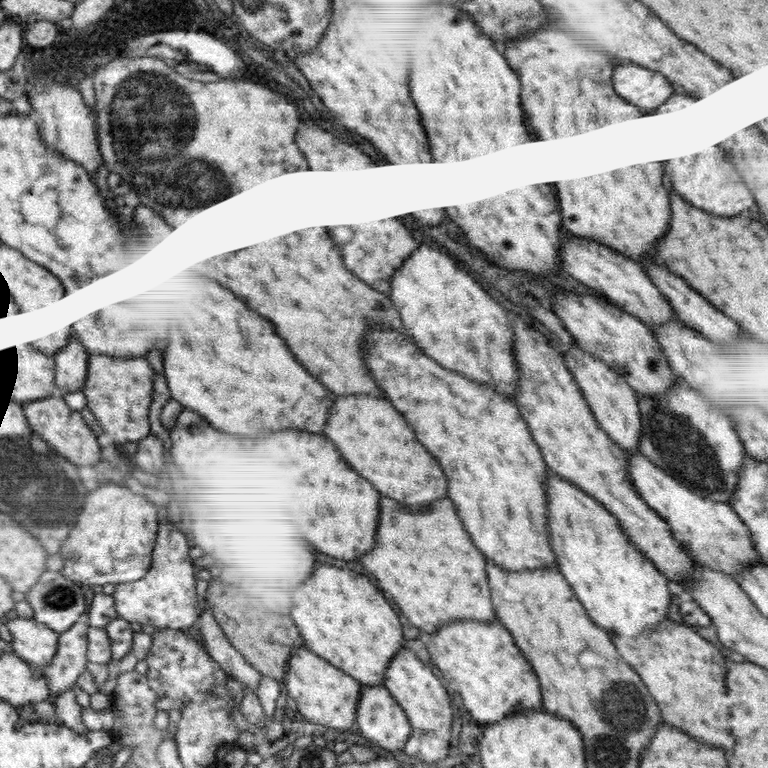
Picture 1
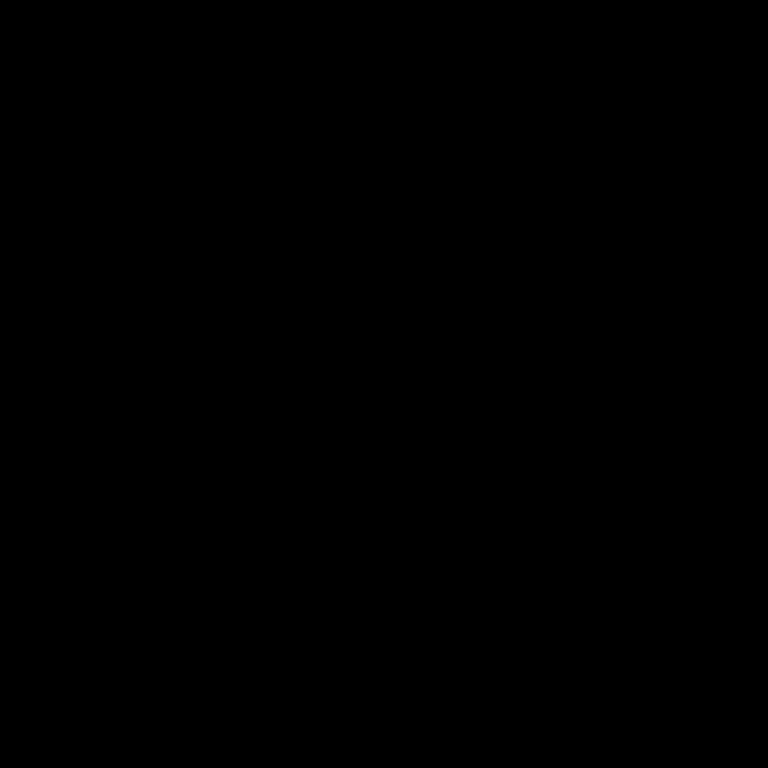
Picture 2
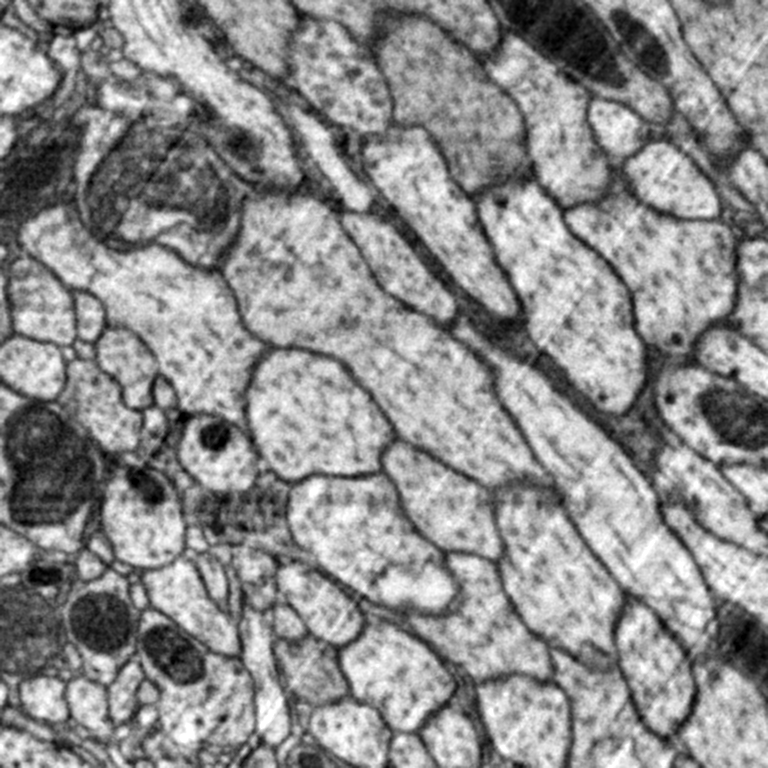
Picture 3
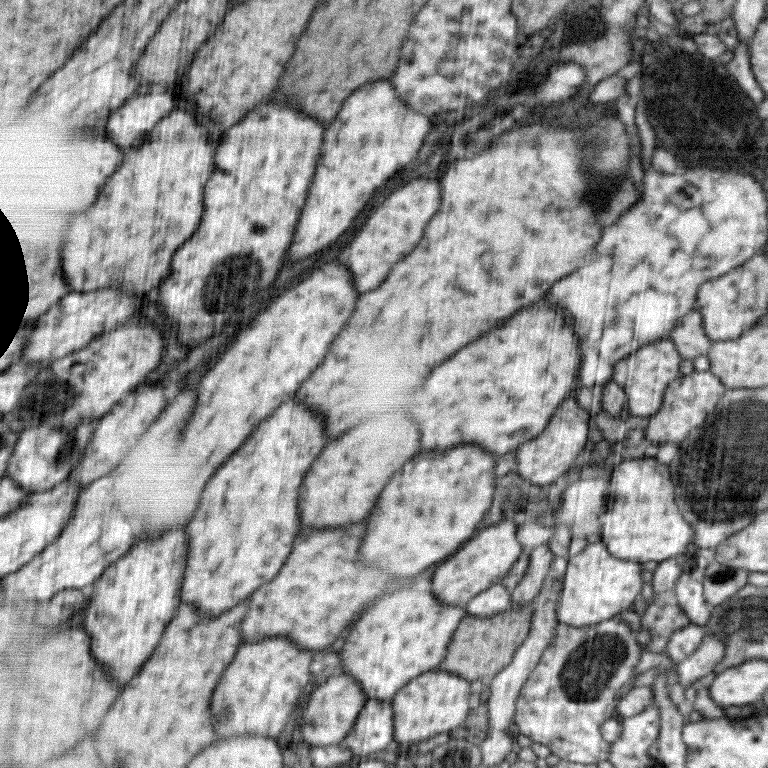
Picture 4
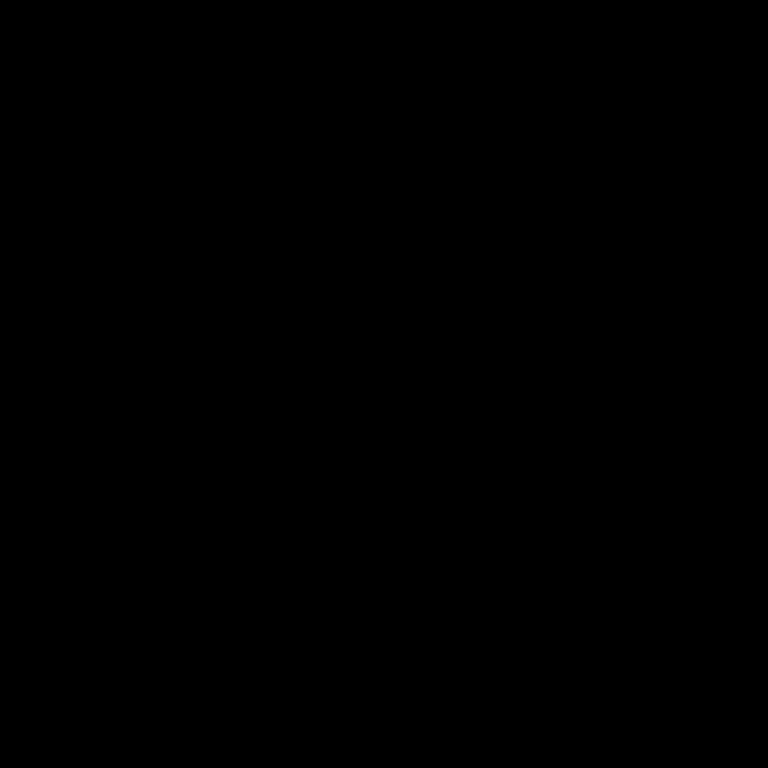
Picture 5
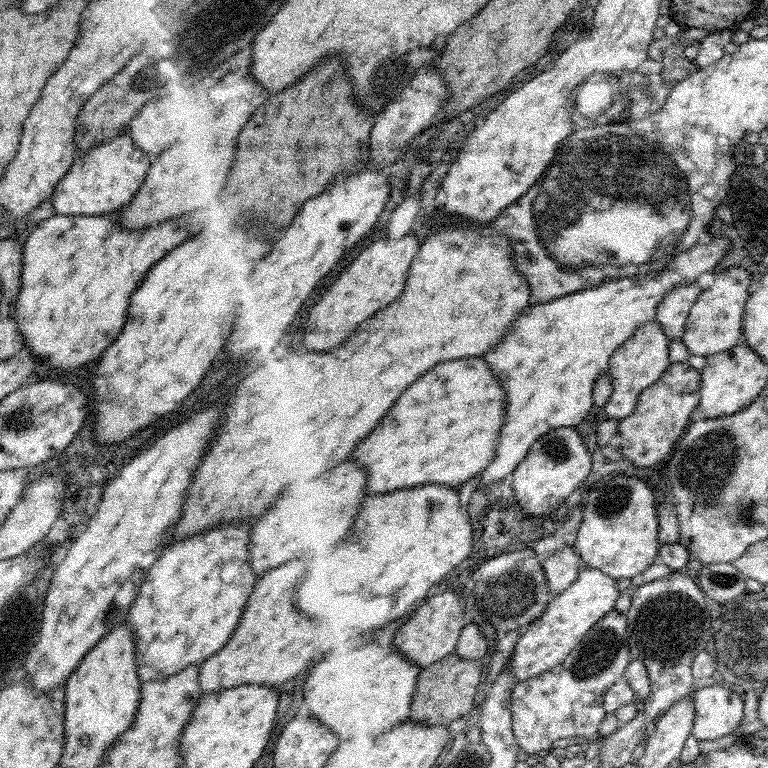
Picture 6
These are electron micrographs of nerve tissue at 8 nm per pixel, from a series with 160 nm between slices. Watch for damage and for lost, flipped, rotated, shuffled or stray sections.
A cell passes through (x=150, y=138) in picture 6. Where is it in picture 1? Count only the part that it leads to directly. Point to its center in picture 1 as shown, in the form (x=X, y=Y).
(x=648, y=89)

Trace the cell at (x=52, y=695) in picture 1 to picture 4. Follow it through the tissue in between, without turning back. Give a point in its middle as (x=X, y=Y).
(x=689, y=593)

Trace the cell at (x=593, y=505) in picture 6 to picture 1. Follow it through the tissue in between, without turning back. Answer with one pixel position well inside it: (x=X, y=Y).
(x=114, y=544)

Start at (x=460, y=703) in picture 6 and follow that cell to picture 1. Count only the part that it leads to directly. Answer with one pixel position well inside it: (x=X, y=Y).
(x=267, y=640)

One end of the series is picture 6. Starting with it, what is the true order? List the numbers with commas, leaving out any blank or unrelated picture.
6, 3, 4, 1

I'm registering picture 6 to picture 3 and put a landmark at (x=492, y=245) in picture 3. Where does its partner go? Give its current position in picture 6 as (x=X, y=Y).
(x=276, y=252)

